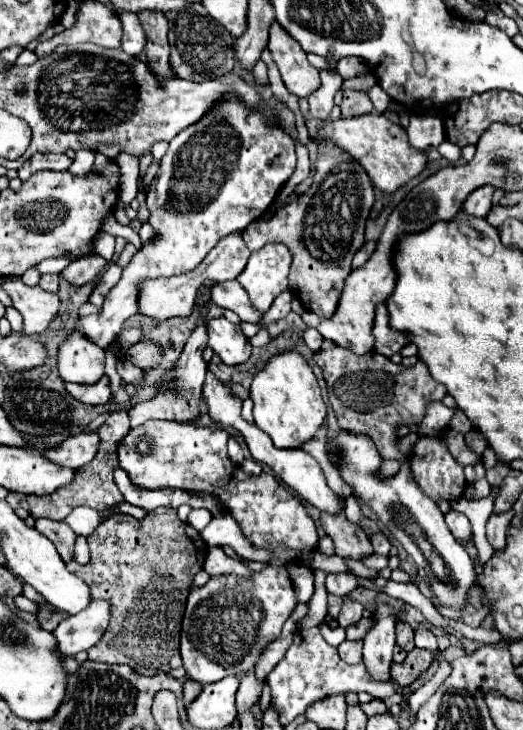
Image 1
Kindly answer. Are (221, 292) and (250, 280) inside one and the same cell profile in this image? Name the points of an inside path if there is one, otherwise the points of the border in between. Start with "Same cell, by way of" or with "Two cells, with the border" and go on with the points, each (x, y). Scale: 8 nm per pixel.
Two cells, with the border (236, 280), (246, 290), (250, 303), (260, 313), (264, 314)

